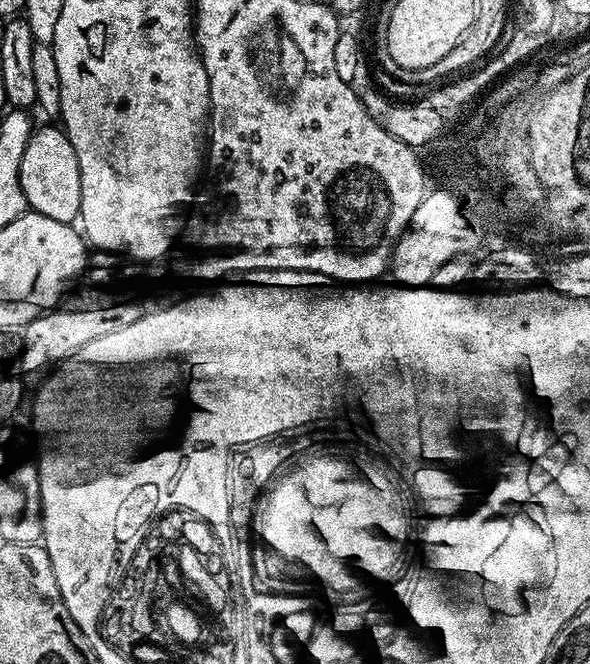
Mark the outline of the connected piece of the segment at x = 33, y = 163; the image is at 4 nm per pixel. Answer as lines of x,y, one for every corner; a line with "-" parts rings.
59,127
33,131
20,163
20,185
31,211
63,224
72,224
80,215
80,171
74,146

